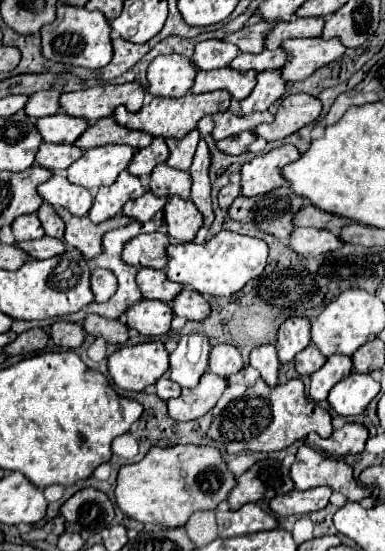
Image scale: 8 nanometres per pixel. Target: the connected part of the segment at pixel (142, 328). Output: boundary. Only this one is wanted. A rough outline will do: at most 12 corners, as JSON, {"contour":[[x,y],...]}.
{"contour":[[141,300],[127,308],[127,326],[143,336],[163,336],[171,306]]}

